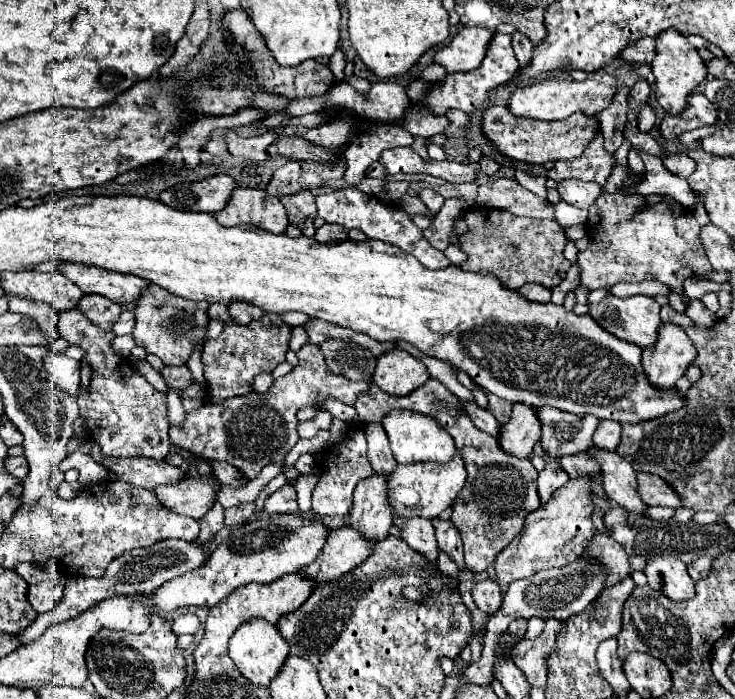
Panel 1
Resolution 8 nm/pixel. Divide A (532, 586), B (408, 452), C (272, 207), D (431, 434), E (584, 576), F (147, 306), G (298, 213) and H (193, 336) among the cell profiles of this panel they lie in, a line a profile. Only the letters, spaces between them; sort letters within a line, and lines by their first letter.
A E
B D
C
F H
G

